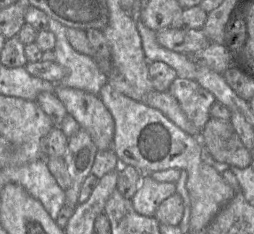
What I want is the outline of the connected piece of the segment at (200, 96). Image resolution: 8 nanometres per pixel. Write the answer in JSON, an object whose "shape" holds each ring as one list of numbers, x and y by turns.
{"shape":[[180,77,174,79,168,92,177,99,189,121,202,130,211,117,209,111,215,96,196,80]]}

